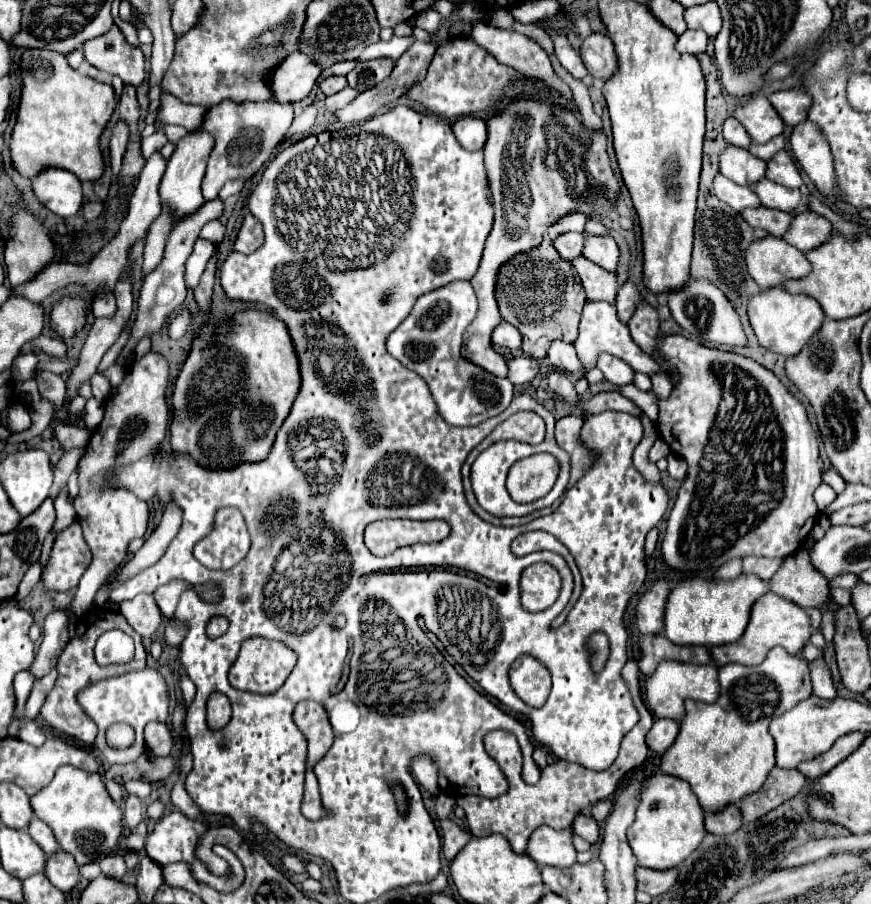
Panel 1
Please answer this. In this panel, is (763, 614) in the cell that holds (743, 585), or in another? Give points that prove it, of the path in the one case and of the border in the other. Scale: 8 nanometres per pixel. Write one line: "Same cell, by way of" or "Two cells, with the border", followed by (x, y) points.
Two cells, with the border (709, 647), (722, 647), (724, 644), (737, 643), (748, 627), (754, 604), (770, 590)

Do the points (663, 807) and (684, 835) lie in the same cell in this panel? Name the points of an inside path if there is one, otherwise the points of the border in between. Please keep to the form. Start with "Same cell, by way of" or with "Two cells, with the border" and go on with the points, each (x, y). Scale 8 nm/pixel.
Same cell, by way of (676, 819)

